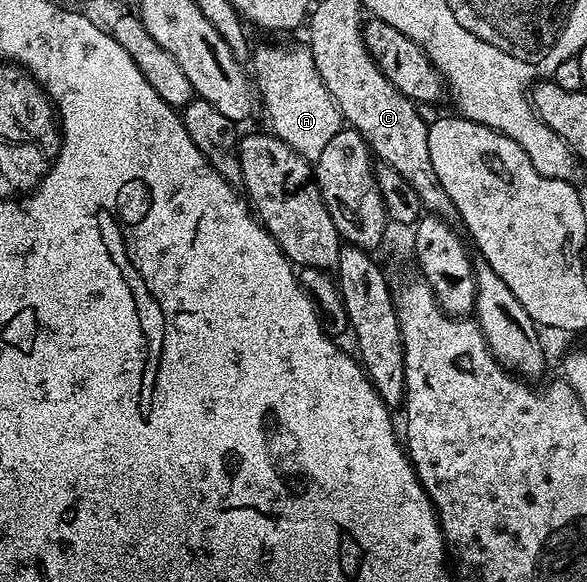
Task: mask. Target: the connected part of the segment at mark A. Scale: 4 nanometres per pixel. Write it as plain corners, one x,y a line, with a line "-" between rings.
261,45
252,50
249,69
258,96
268,112
272,134
299,156
314,163
329,140
344,127
343,115
327,87
321,81
316,62
308,46
277,47

